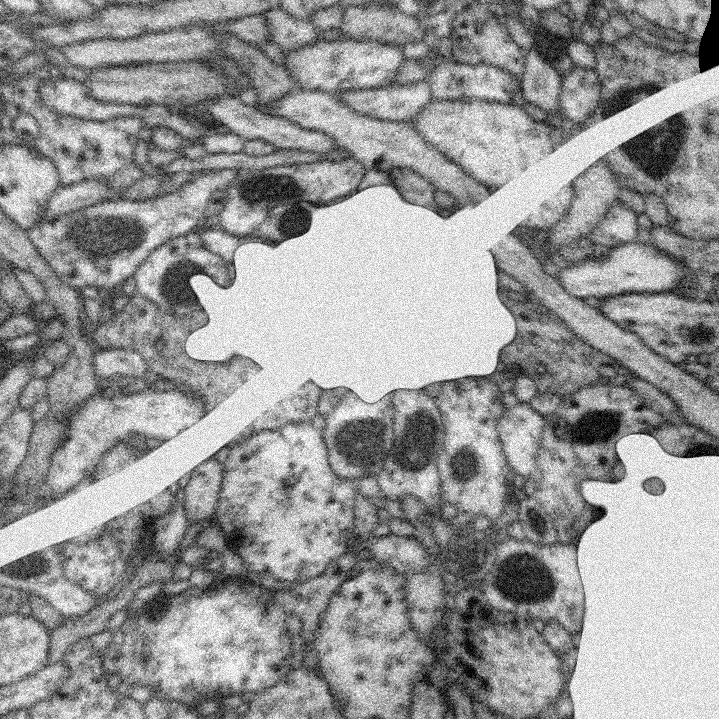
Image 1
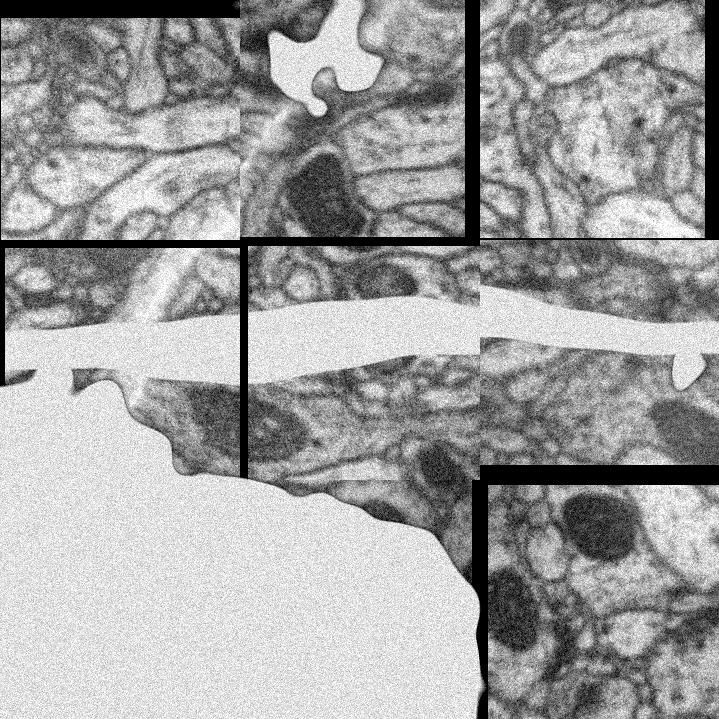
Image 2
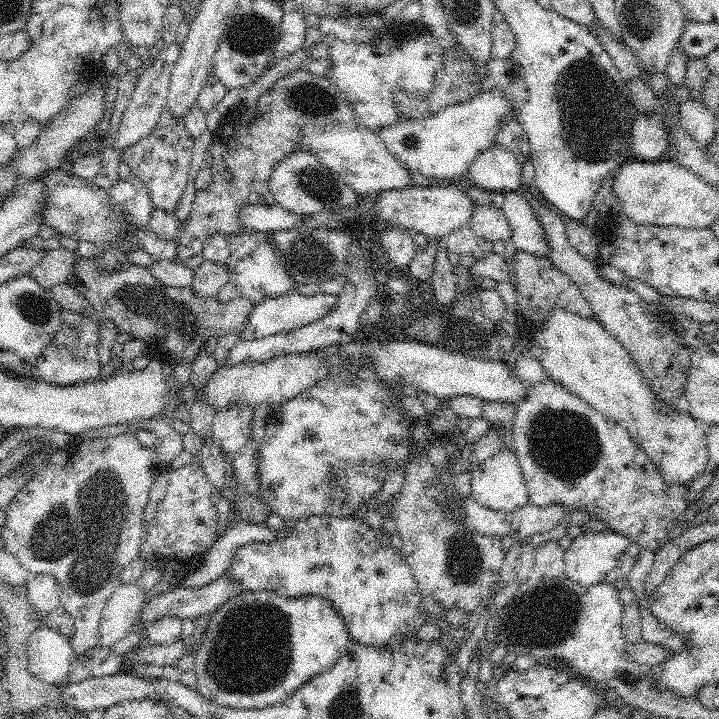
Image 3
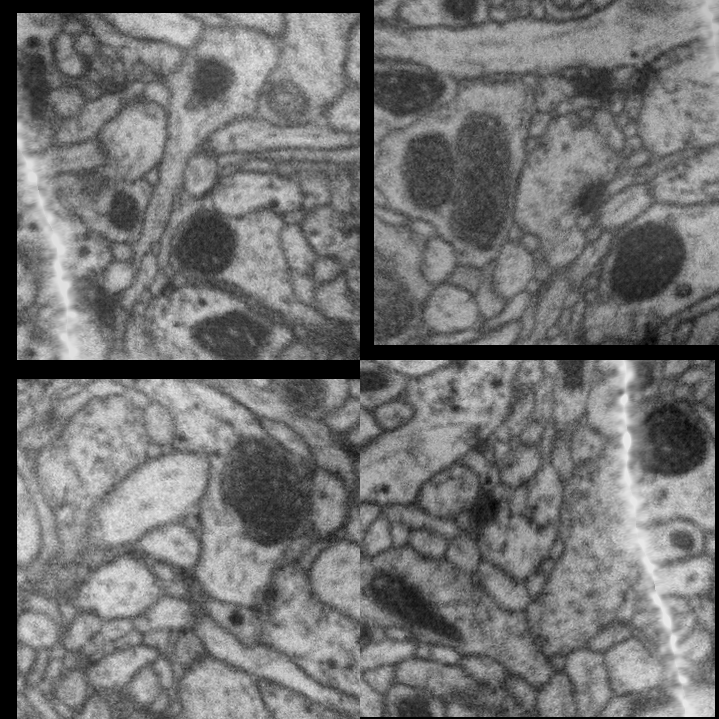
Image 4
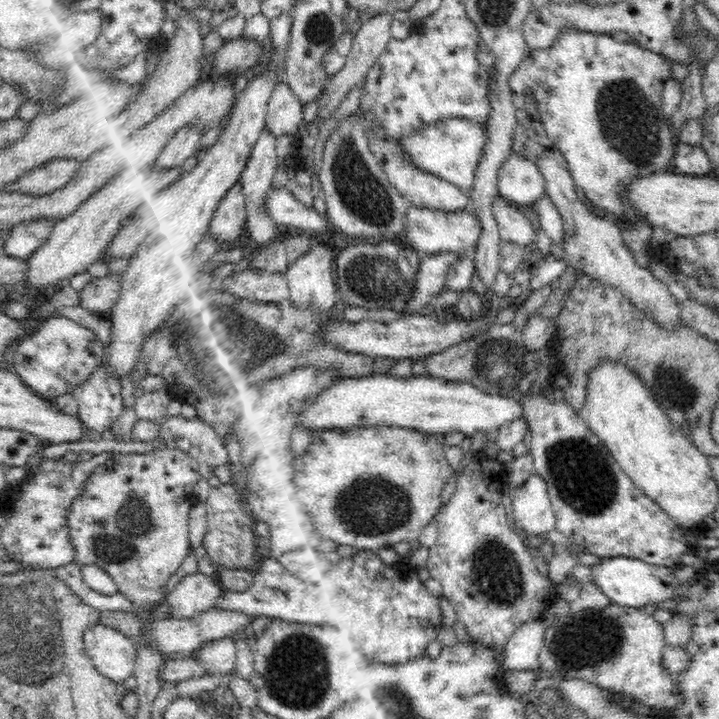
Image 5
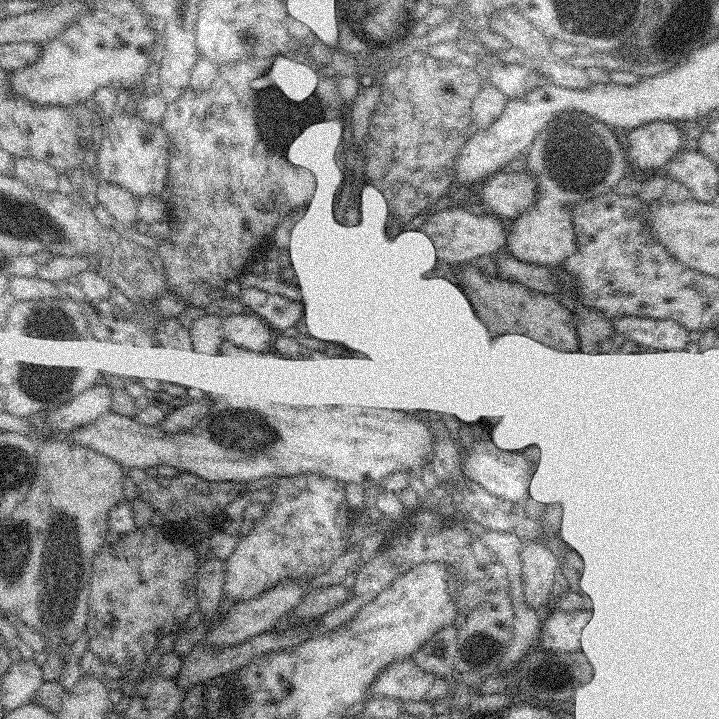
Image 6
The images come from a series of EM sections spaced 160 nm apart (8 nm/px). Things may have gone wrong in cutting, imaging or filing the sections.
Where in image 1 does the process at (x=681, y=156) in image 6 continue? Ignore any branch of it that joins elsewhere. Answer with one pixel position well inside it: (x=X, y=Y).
(x=582, y=92)

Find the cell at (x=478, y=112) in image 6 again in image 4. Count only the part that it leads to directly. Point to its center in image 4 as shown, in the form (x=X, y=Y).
(x=160, y=427)

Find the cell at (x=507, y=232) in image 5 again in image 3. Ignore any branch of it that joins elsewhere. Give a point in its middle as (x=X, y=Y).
(x=488, y=224)

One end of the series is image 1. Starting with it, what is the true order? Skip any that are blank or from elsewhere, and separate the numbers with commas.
1, 2, 5, 3, 4, 6

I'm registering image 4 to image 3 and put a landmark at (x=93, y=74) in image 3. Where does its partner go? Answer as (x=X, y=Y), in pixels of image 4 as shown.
(x=461, y=436)

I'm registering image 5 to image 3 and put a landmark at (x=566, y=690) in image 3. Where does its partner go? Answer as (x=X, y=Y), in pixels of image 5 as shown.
(x=627, y=702)

